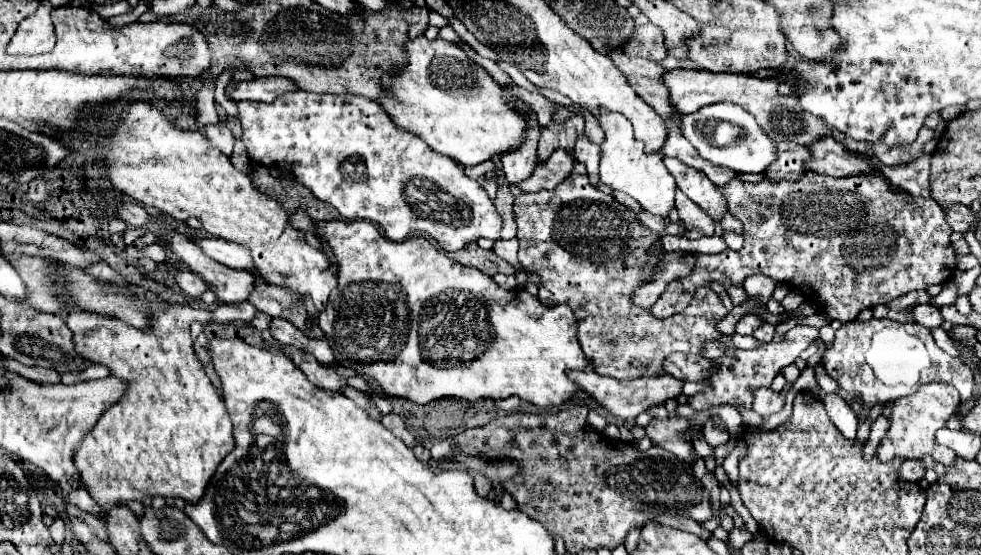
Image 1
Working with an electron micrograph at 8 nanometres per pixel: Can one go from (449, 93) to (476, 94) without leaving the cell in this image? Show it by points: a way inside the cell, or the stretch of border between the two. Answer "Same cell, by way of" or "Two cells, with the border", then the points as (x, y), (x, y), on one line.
Same cell, by way of (463, 92)

